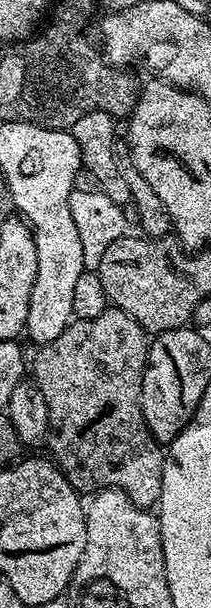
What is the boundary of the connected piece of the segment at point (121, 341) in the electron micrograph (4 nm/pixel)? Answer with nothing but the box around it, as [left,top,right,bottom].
[31,305,167,509]

